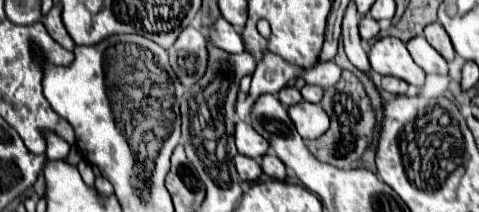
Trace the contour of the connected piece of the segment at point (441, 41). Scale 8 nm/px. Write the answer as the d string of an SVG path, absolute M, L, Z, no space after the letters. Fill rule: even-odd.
M429 24L427 28L425 28L425 38L427 38L427 42L447 60L447 62L453 62L453 58L455 58L455 50L453 50L453 46L451 46L451 40L449 40L449 36L447 36L447 32L443 30L443 26L441 24Z

